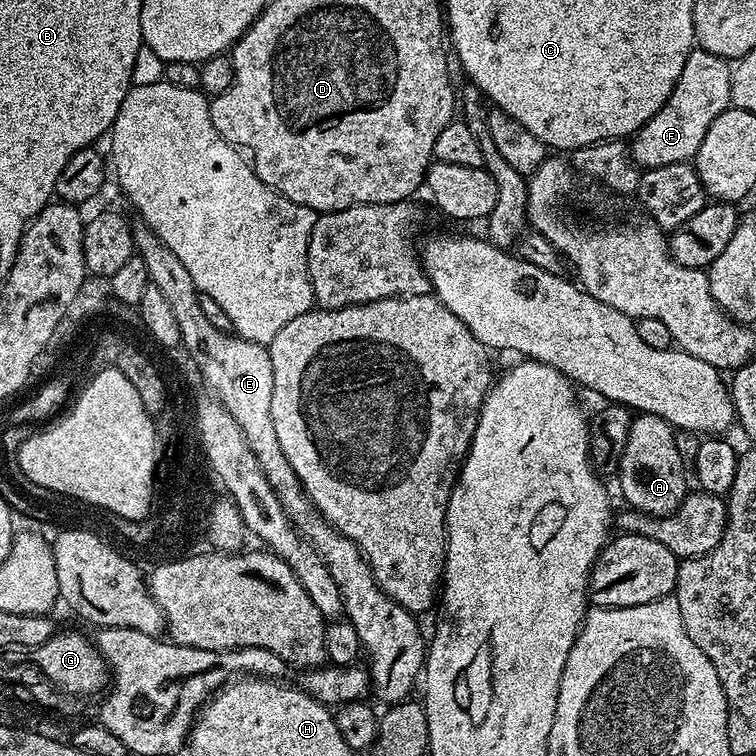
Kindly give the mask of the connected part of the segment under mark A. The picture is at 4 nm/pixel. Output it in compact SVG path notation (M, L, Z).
M642 412L633 415L618 467L620 492L629 509L657 517L674 514L678 506L682 506L690 491L690 476L684 473L684 456L676 445L675 435L672 425L654 414Z

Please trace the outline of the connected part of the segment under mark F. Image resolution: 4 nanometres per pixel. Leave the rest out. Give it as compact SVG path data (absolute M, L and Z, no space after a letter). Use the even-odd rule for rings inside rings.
M693 47L662 110L658 110L658 114L654 114L654 118L650 118L650 122L646 122L631 137L632 161L641 170L695 161L702 138L706 138L706 130L710 130L714 118L725 112L731 103L729 61L718 54L710 54L705 48Z

